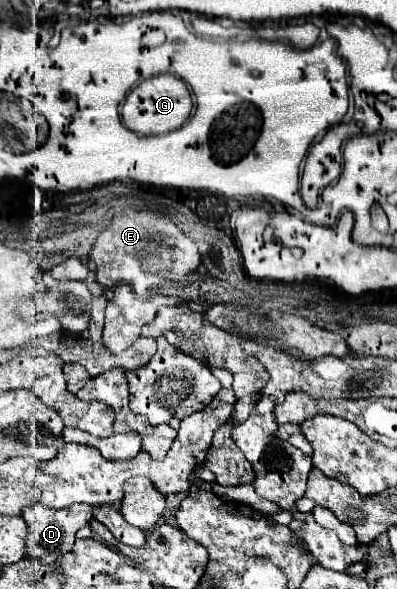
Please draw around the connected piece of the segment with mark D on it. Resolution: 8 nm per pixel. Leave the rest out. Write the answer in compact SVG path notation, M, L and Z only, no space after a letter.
M34 504L24 510L22 518L28 524L28 538L26 538L26 556L36 558L42 564L56 564L62 554L66 554L72 544L76 532L86 526L92 518L92 506L88 504L72 504L62 510L52 510L42 504Z

